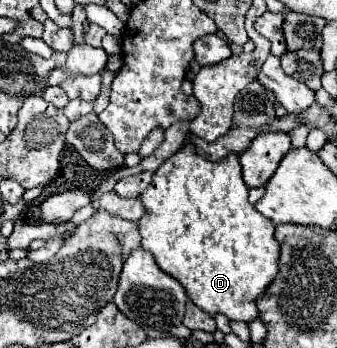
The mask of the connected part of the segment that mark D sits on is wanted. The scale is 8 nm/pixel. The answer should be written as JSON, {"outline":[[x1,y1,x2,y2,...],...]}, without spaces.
{"outline":[[184,144,154,172,150,188,140,198,146,206,146,214,138,220,142,248,154,254,158,266,182,284,186,296,210,316,224,314,232,322,246,324,258,318,256,300,278,274,280,244,274,238,274,224,248,202,248,186,242,180,238,156,230,154,220,162,208,162,194,152,192,144]]}

